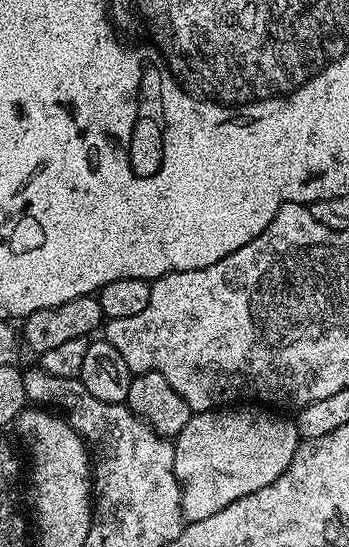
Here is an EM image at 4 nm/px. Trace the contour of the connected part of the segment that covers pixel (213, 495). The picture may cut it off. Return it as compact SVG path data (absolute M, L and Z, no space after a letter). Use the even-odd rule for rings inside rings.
M233 406L228 410L190 415L187 426L183 426L183 430L173 440L171 469L181 484L181 515L186 521L202 520L211 518L211 514L219 514L223 506L231 506L231 502L239 502L239 498L247 498L247 494L255 494L255 490L271 486L271 482L275 482L275 478L287 470L291 458L295 458L299 437L296 423L285 416L288 415L278 414L265 406Z

